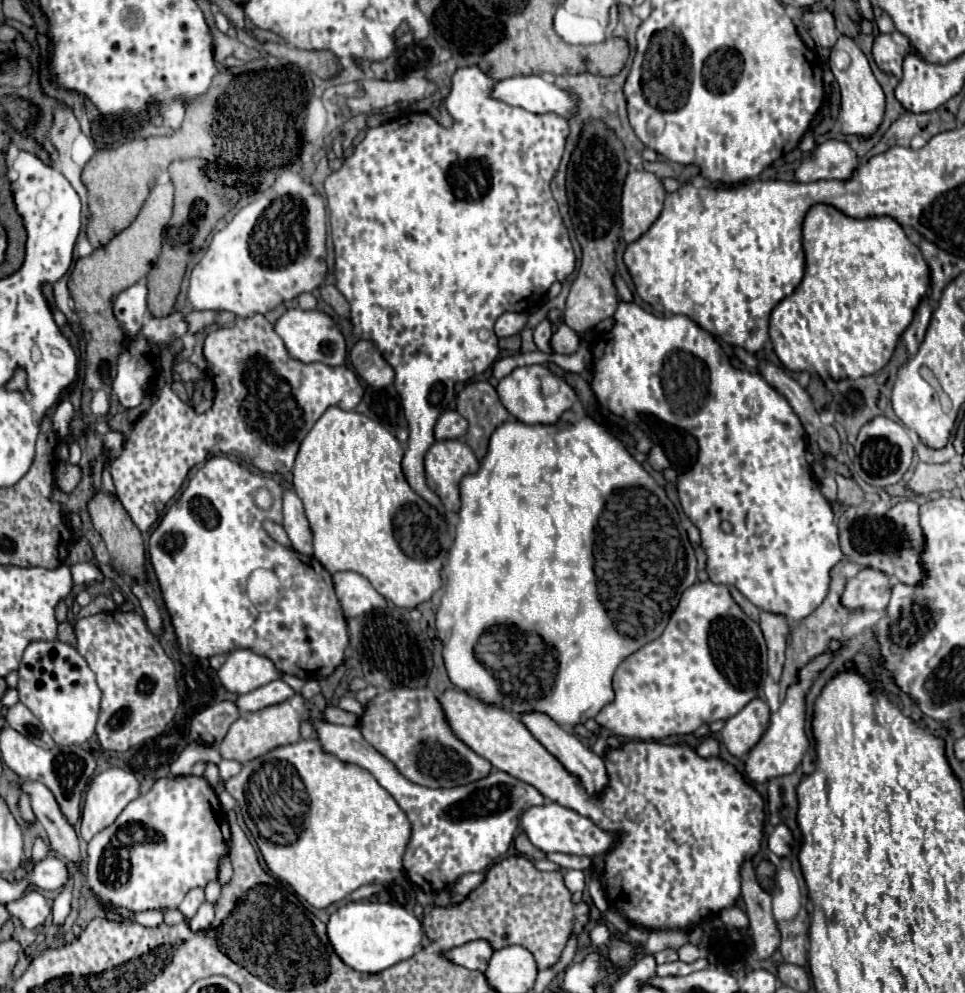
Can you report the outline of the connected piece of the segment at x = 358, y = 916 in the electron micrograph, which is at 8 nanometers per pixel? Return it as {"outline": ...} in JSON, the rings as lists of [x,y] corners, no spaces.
{"outline":[[[347,902],[337,908],[327,922],[327,936],[337,956],[353,970],[363,974],[383,972],[411,958],[421,946],[421,922],[403,906],[381,902]]]}

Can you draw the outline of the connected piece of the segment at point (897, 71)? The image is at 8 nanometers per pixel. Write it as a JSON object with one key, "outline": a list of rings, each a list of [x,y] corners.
{"outline":[[[901,32],[879,34],[873,44],[873,56],[881,70],[885,70],[887,74],[893,74],[895,78],[901,78],[903,56],[909,48],[911,48],[911,44]]]}

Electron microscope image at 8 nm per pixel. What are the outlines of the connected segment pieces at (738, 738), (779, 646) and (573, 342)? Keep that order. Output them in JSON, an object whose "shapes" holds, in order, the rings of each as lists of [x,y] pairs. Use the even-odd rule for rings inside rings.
{"shapes":[[[[753,698],[743,710],[739,710],[735,716],[731,716],[725,722],[719,734],[721,742],[733,756],[737,758],[745,756],[765,732],[769,724],[769,716],[771,716],[771,710],[767,702],[761,698]]],[[[761,612],[761,630],[769,648],[769,676],[779,682],[785,664],[785,644],[789,636],[789,624],[785,616]]],[[[559,326],[559,330],[551,338],[551,346],[557,354],[575,354],[579,348],[579,334],[569,326]]]]}

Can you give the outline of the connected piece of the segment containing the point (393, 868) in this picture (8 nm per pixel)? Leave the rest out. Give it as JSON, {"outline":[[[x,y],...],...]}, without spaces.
{"outline":[[[307,738],[307,740],[299,740],[295,744],[287,744],[287,746],[279,746],[279,748],[273,748],[269,750],[265,756],[259,756],[255,760],[249,760],[249,764],[243,764],[241,772],[233,778],[227,780],[227,786],[225,790],[237,800],[239,808],[241,808],[241,814],[243,814],[243,820],[249,828],[249,832],[253,834],[269,870],[273,876],[285,880],[299,896],[303,896],[313,908],[327,908],[329,904],[335,904],[335,902],[341,902],[343,898],[347,898],[351,892],[355,892],[359,886],[365,886],[365,884],[389,884],[393,882],[401,872],[403,872],[403,866],[401,866],[401,856],[405,852],[405,846],[409,842],[409,834],[411,834],[411,828],[409,828],[409,820],[405,816],[405,812],[397,806],[397,802],[393,800],[393,796],[379,786],[379,782],[363,768],[355,766],[355,764],[345,764],[341,760],[337,760],[337,756],[329,754],[323,750],[321,742],[317,738]]]}

